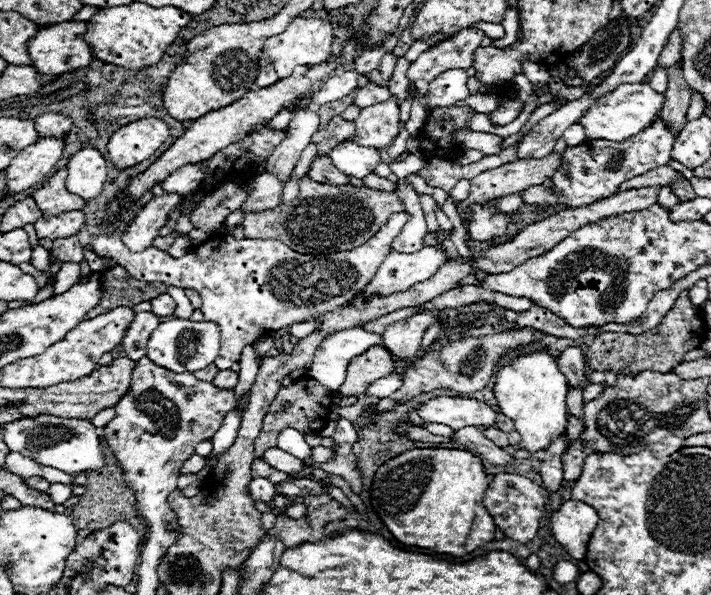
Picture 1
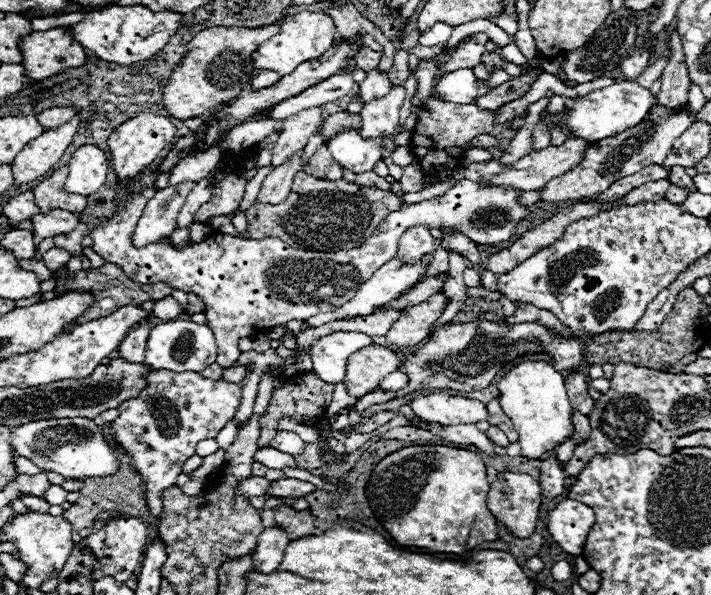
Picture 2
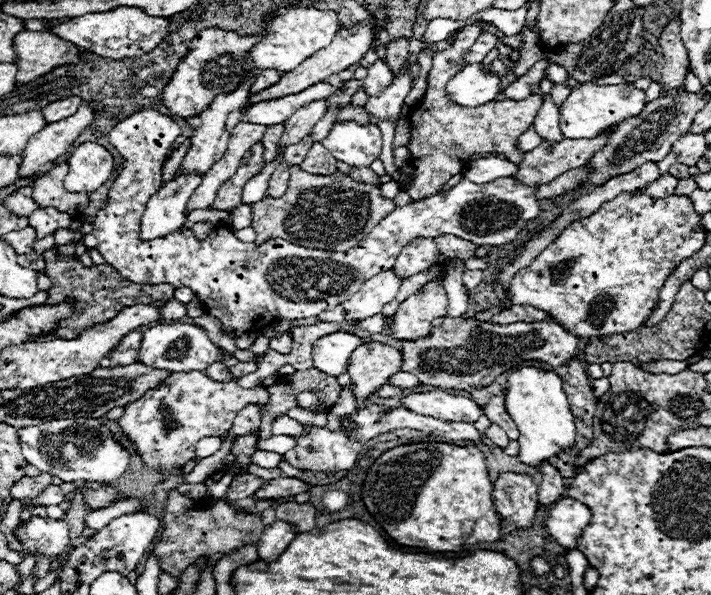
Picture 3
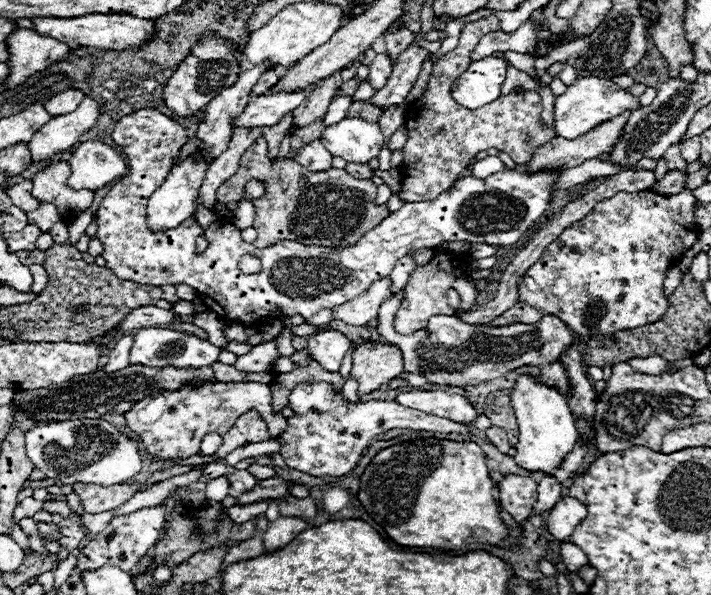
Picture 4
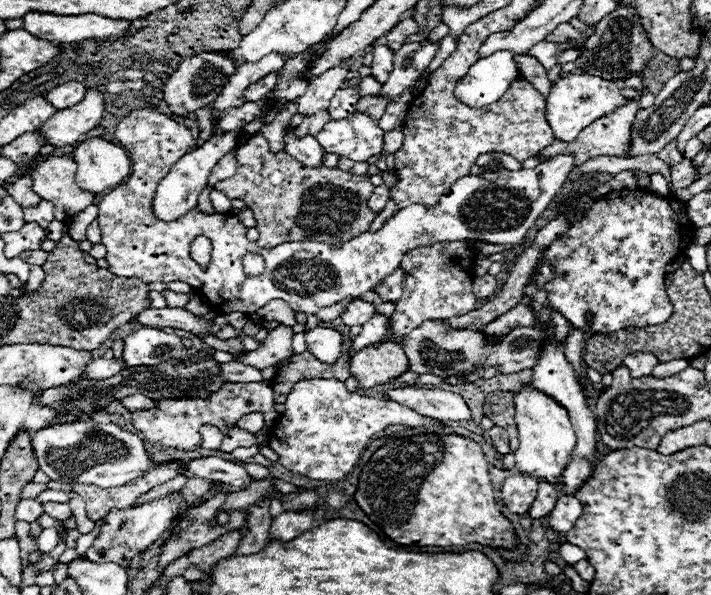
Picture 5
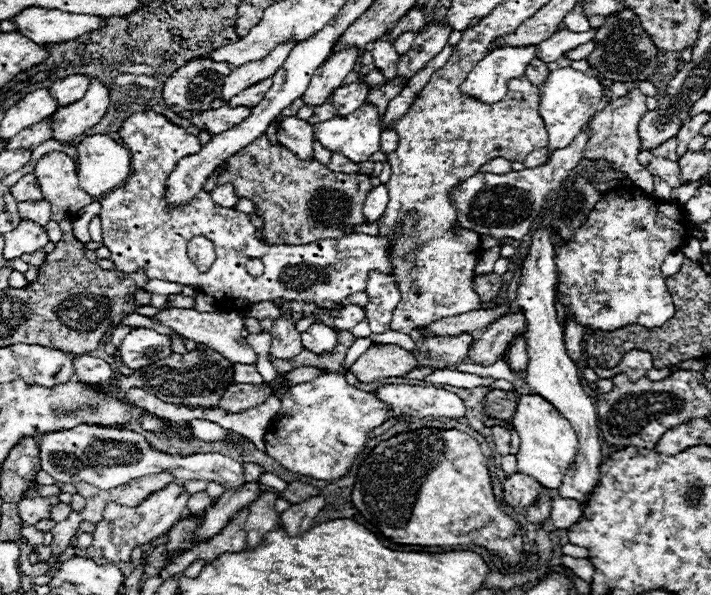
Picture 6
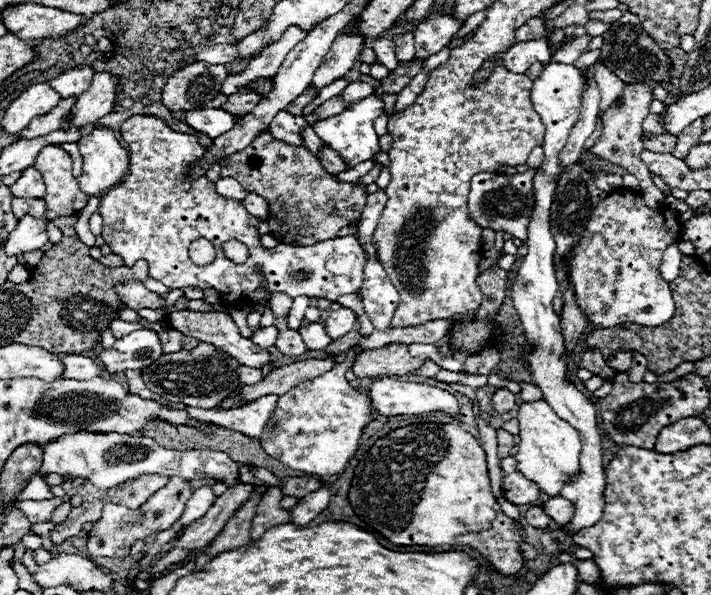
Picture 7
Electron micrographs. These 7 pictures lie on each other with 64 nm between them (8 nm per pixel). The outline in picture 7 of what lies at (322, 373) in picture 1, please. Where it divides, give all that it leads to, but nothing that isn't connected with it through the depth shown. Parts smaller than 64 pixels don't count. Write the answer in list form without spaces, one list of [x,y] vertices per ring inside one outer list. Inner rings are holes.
[[[310,322],[310,324],[302,326],[298,332],[300,332],[304,344],[306,344],[310,350],[322,350],[322,348],[326,348],[326,346],[332,342],[330,336],[326,334],[322,322]]]

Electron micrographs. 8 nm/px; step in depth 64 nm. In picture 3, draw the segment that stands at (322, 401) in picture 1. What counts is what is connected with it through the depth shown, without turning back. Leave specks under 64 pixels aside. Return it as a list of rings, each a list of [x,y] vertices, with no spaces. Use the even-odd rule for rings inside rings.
[[[316,368],[310,370],[296,370],[294,374],[280,376],[276,384],[268,388],[270,400],[268,406],[262,410],[262,426],[260,426],[260,438],[270,438],[272,422],[286,414],[290,408],[296,408],[296,394],[302,390],[320,390],[324,396],[324,402],[332,406],[338,400],[338,394],[342,386],[334,376],[326,376],[324,372],[318,372]]]

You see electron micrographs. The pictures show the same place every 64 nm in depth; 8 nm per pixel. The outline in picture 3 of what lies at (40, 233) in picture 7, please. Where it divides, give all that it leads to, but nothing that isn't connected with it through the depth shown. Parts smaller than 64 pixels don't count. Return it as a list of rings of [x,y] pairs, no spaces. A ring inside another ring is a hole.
[[[28,226],[24,230],[8,232],[2,238],[16,250],[16,254],[28,254],[28,252],[32,252],[32,242],[36,240],[36,230],[32,226]]]

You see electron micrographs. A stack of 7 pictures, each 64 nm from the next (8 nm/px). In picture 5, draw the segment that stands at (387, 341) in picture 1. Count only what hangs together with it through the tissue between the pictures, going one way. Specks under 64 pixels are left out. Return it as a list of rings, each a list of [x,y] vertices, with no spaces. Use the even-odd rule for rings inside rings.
[[[456,240],[456,242],[434,242],[406,252],[400,260],[404,270],[404,292],[396,302],[396,310],[390,318],[392,332],[406,336],[410,330],[418,328],[426,320],[442,320],[466,314],[476,308],[478,298],[472,292],[470,268],[476,260],[476,240]]]

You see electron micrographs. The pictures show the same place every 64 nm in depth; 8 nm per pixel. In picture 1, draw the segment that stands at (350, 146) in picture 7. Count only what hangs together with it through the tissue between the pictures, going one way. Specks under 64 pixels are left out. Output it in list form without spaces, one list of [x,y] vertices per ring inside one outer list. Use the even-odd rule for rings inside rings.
[[[348,138],[336,148],[332,148],[330,158],[334,166],[342,170],[346,176],[364,178],[380,162],[380,152],[376,148],[362,148],[356,144],[354,138]]]

